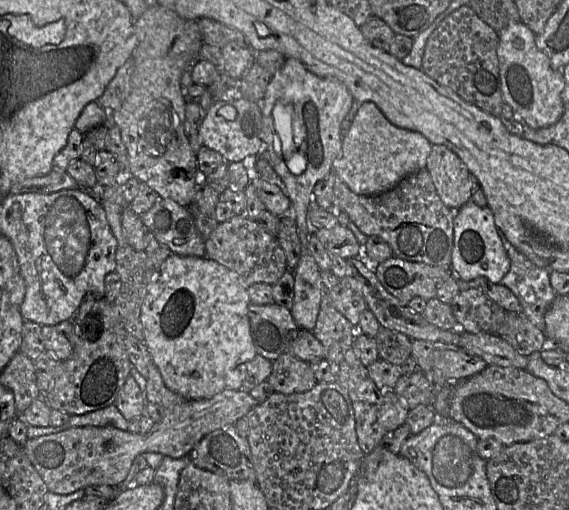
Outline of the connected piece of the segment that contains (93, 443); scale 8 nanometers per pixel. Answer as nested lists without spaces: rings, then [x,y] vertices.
[[[225,390],[210,399],[184,400],[166,409],[159,423],[146,434],[132,433],[115,427],[71,427],[28,438],[22,444],[22,449],[49,491],[53,493],[71,494],[91,485],[120,486],[126,480],[137,456],[155,452],[164,457],[187,459],[205,436],[220,428],[234,426],[259,403],[243,390]]]

